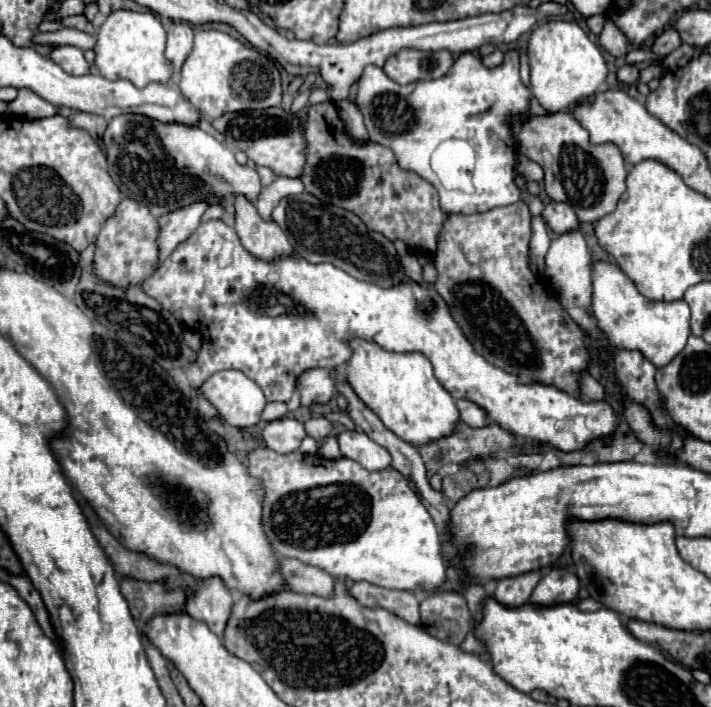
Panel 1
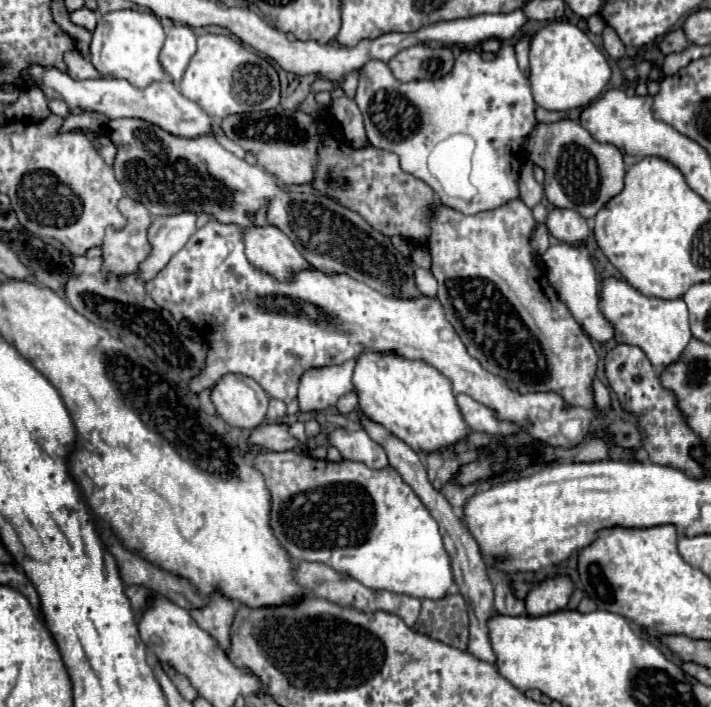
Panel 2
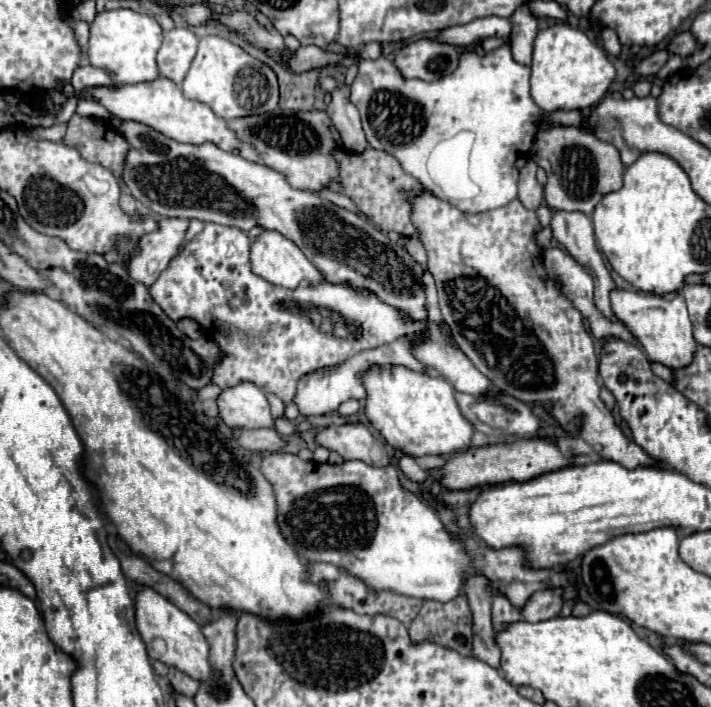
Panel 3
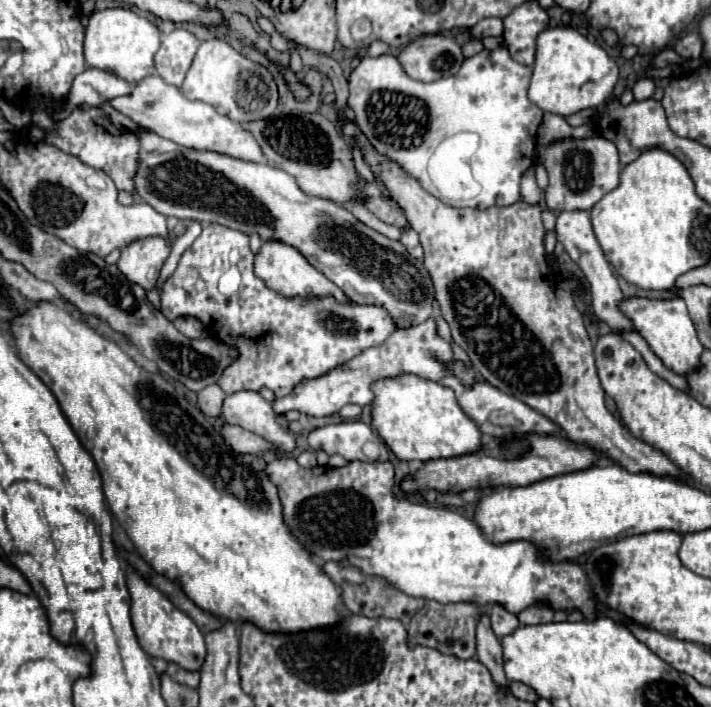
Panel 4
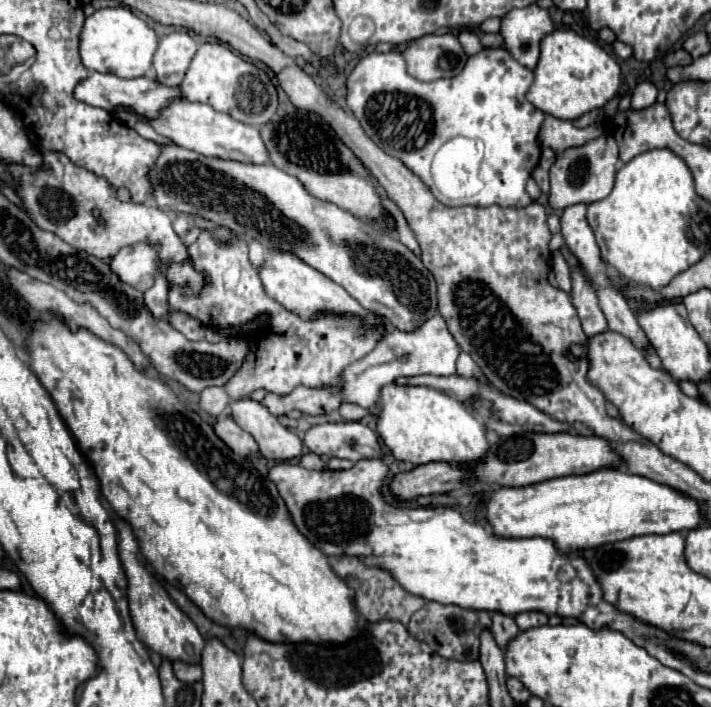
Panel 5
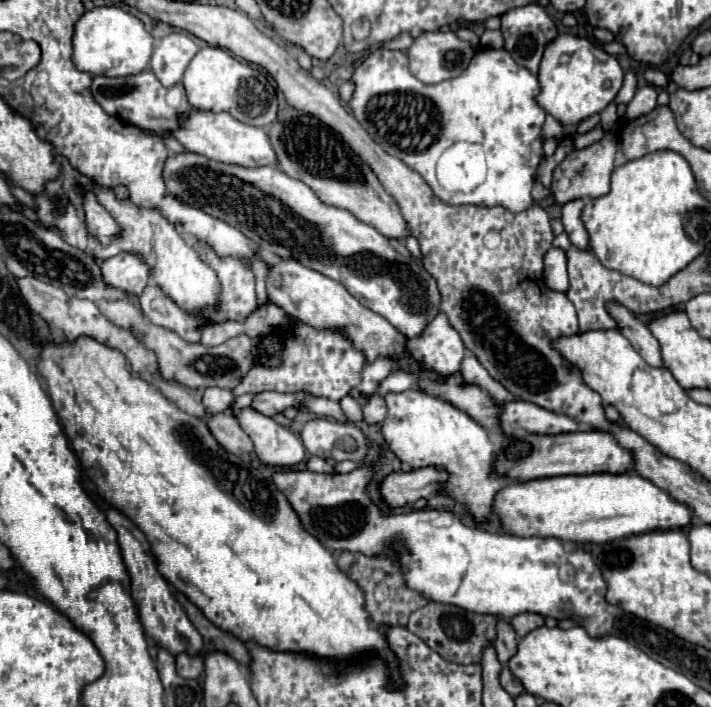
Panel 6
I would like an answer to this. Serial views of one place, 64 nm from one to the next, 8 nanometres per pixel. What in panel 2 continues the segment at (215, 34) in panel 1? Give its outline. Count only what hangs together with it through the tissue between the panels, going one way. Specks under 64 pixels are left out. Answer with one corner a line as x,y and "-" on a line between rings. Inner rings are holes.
224,34
198,36
198,50
182,76
180,92
188,100
200,104
200,108
204,108
204,112
212,118
270,110
280,102
280,84
274,66
256,52
246,50
238,40

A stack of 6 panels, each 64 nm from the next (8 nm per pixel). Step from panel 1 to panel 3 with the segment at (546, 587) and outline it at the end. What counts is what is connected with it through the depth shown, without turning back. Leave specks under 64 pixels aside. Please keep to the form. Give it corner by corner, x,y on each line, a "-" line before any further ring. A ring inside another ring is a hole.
546,588
546,590
534,592
522,608
522,618
526,622
540,622
540,620
558,616
564,604
562,594
564,594
562,588

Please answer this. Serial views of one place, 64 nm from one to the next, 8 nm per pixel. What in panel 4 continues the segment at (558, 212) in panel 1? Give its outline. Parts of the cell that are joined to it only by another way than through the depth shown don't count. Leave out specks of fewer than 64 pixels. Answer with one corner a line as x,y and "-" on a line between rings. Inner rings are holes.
572,210
572,212
560,212
556,218
556,238
558,242
566,248
566,252
570,254
570,258
580,266
580,270
584,272
586,280
590,282
590,292
592,292
592,310
594,314
606,322
614,332
616,330
632,330
632,322
618,310
618,304
622,300
622,290
618,286
618,280
608,264
608,260
602,254
602,248
594,236
592,230
592,222
590,222
590,212
586,210

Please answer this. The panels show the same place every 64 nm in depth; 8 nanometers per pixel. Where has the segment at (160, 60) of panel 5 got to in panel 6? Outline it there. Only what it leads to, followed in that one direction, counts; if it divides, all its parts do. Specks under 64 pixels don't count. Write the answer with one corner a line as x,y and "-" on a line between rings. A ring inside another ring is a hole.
180,32
168,34
154,48
150,68
164,86
178,84
190,60
196,56
196,52
198,52
198,46
186,34
180,34

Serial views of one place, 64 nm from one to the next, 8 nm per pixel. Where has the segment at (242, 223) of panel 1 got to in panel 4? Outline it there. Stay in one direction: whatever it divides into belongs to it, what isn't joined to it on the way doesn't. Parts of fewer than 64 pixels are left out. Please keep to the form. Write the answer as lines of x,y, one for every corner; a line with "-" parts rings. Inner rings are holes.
266,240
260,250
254,254
254,272
266,282
268,288
280,292
282,296
324,296
334,294
340,302
346,300
346,294
332,284
320,270
316,270
296,248
284,244
282,240

